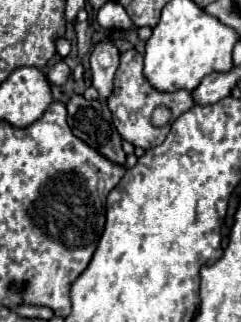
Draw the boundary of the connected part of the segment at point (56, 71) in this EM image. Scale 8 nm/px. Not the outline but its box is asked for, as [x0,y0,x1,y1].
[45,60,71,86]

